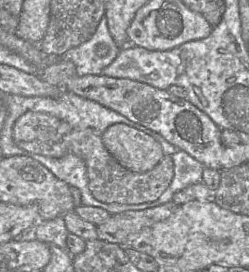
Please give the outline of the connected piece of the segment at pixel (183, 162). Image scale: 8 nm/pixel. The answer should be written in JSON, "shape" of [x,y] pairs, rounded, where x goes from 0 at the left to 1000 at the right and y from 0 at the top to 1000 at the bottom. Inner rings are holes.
{"shape":[[[711,551],[687,570],[699,603],[699,647],[655,713],[622,739],[566,746],[602,750],[602,765],[647,754],[691,735],[695,717],[787,673],[811,665],[819,607],[735,551]]]}

